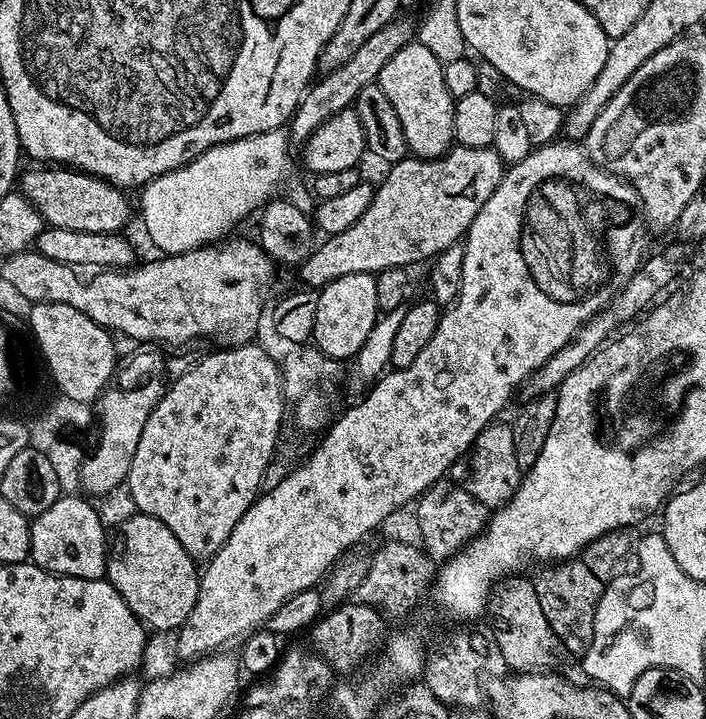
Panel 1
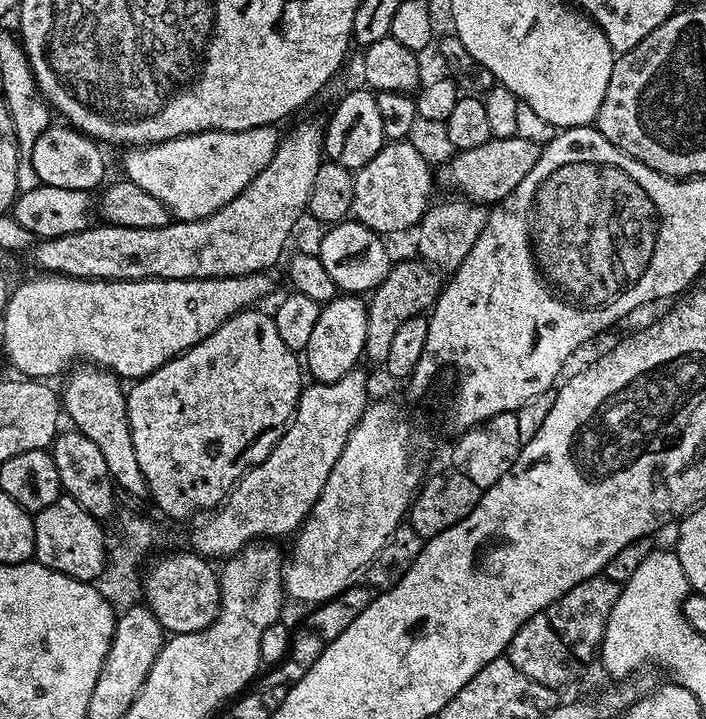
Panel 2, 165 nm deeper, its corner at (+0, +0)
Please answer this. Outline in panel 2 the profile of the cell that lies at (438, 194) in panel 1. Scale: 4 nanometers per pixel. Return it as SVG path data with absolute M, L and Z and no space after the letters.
M524 134L501 140L493 138L477 148L465 152L457 151L448 168L438 172L438 176L439 179L441 176L442 179L448 180L453 193L485 206L495 206L516 189L518 182L522 182L522 178L526 178L530 170L534 170L534 162L538 162L540 149L539 143L527 140Z

